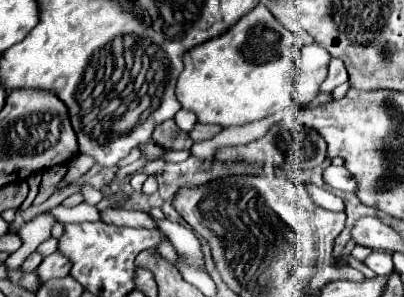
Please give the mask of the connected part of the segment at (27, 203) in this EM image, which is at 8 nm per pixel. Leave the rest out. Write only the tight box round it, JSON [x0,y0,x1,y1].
[20,172,43,210]

